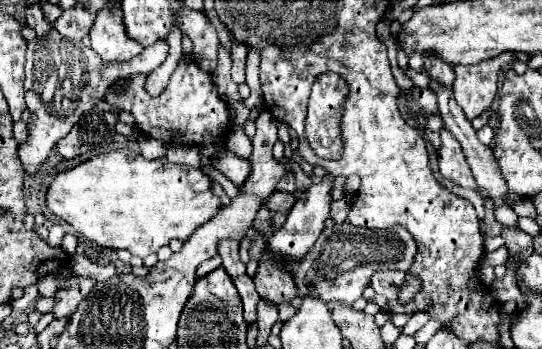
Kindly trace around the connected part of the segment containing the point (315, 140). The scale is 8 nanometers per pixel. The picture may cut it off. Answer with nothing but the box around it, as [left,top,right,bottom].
[305,72,347,158]

